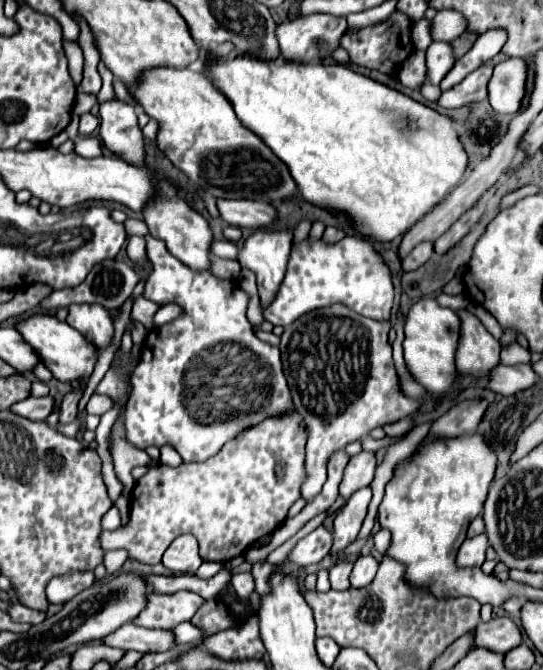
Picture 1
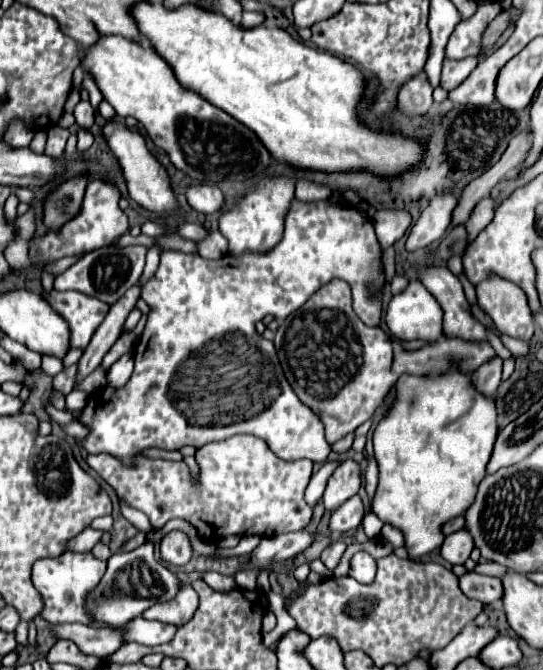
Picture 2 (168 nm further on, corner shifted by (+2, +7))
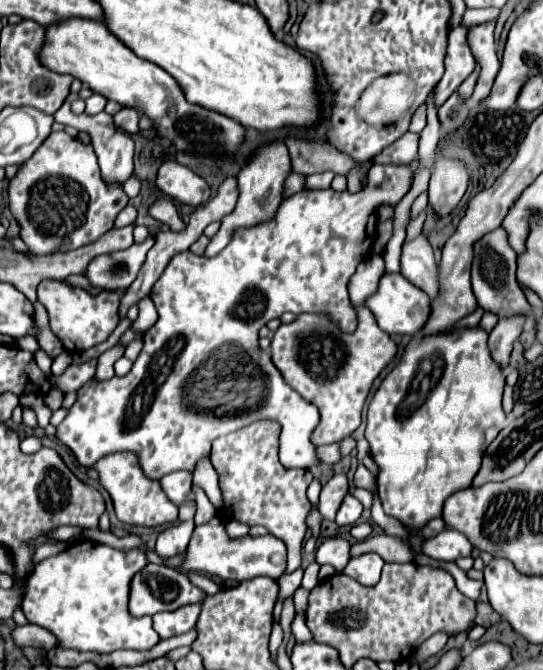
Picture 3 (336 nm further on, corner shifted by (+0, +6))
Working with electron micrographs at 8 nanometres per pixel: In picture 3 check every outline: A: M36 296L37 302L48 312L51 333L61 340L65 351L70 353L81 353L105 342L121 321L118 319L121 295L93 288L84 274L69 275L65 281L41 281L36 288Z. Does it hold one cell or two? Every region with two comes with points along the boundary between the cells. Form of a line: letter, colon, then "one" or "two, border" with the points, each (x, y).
A: two, border (63, 281), (76, 287), (83, 287), (92, 293), (103, 291)

